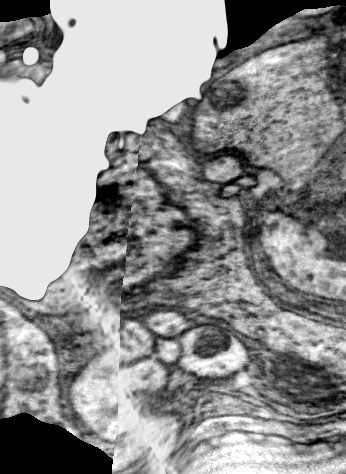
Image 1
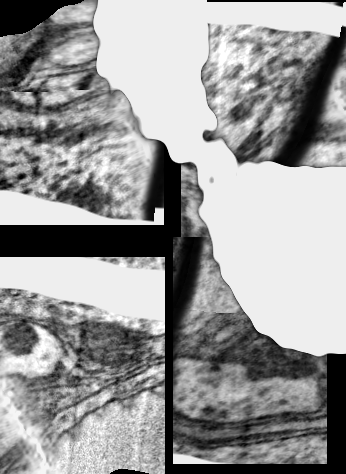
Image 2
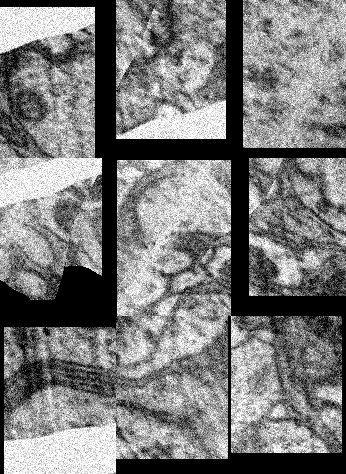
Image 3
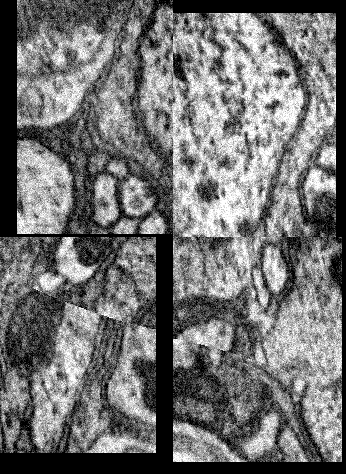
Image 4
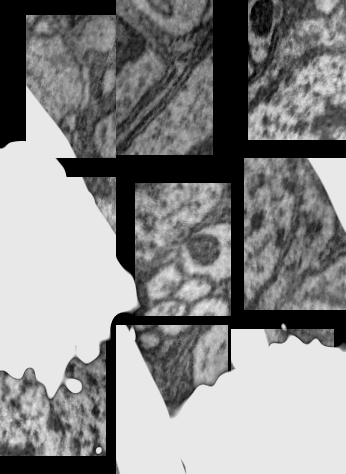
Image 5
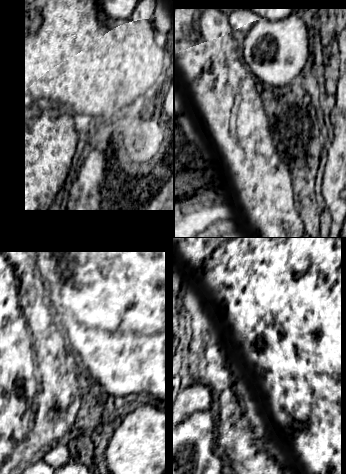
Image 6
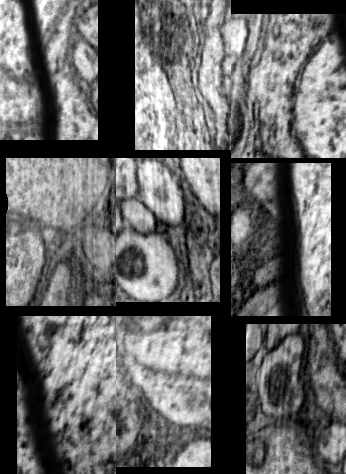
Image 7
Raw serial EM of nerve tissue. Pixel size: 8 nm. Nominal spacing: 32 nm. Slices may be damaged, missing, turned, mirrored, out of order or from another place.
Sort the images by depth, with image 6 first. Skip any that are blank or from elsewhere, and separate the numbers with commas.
6, 7, 5, 2, 1, 3, 4

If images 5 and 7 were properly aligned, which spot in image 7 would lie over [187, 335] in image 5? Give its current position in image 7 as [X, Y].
[167, 167]

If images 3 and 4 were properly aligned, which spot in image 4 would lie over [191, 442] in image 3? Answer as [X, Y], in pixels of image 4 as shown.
[147, 130]

